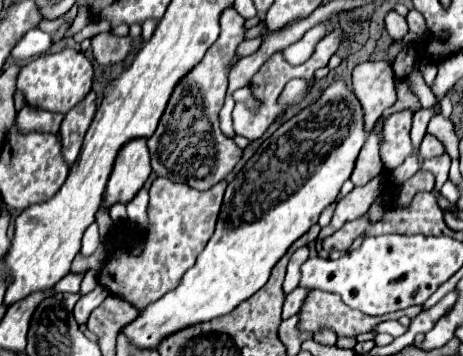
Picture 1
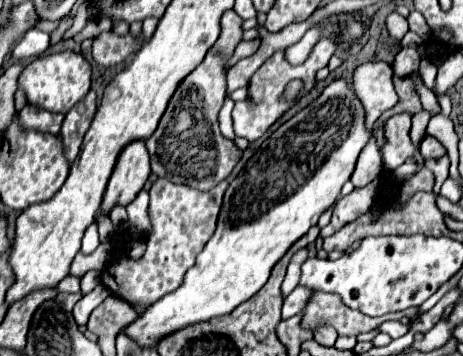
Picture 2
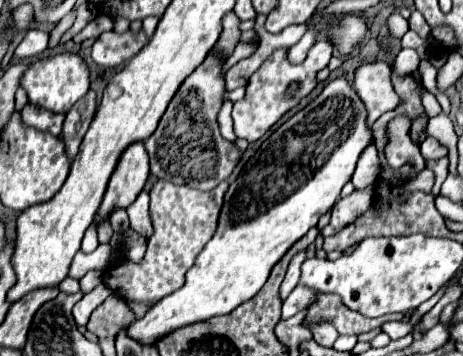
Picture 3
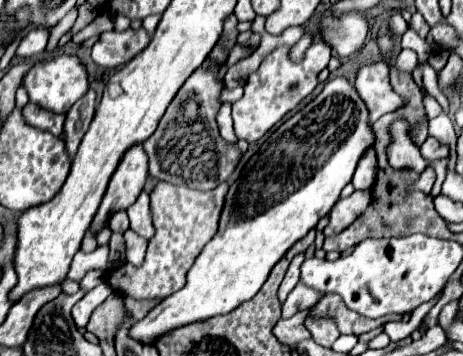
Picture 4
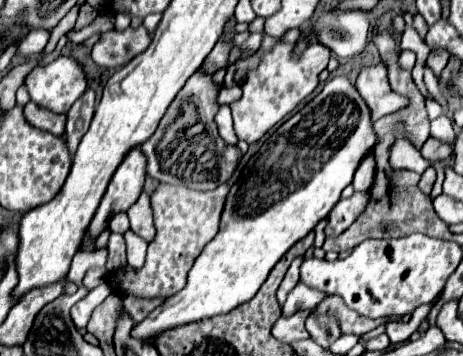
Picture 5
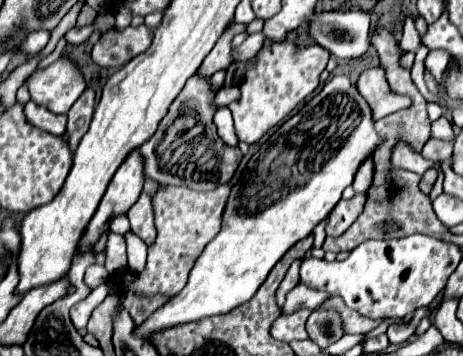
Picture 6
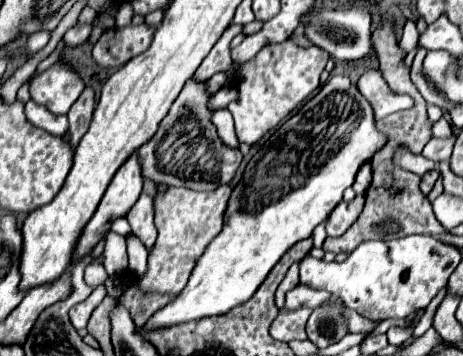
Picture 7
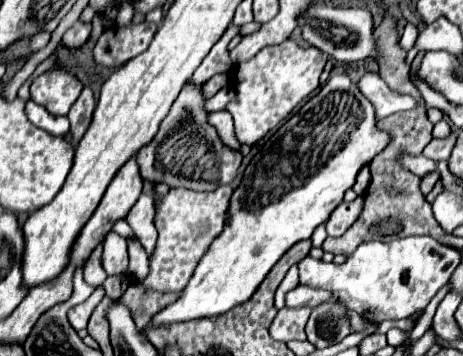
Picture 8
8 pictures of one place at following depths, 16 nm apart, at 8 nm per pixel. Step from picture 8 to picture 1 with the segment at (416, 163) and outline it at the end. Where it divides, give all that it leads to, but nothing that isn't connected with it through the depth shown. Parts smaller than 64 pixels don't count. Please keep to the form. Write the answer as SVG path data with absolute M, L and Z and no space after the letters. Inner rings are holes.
M410 110L392 114L384 124L384 142L380 146L380 154L388 170L398 168L414 152L410 142L410 124L412 124Z

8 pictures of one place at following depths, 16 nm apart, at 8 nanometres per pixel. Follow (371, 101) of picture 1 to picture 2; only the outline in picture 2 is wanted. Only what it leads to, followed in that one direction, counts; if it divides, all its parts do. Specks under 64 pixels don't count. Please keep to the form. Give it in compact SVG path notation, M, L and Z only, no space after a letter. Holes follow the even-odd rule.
M388 62L360 64L354 72L354 90L366 108L366 128L368 130L372 130L372 124L382 116L382 112L386 112L398 104L398 96L396 96L394 86L392 86L392 68Z

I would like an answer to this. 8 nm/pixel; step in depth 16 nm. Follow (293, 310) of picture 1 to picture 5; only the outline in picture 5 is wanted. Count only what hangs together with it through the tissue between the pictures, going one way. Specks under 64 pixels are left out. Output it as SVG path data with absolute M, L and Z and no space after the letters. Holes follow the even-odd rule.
M298 284L286 298L284 306L282 306L282 314L284 316L290 316L298 310L314 310L320 300L324 300L324 296L328 296L326 292L320 292L320 290L314 290L314 288L308 288L306 284Z

